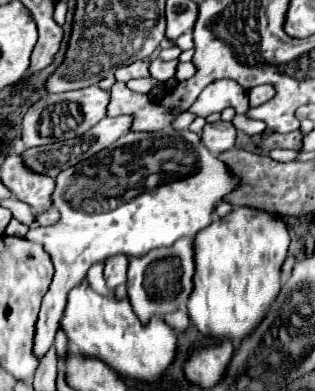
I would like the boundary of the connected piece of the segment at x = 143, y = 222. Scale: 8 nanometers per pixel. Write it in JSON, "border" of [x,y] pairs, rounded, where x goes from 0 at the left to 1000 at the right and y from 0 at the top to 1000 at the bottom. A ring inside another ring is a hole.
{"border":[[[527,330],[521,340],[413,335],[343,381],[197,437],[178,453],[178,478],[165,494],[165,529],[184,535],[190,560],[159,581],[108,581],[83,601],[89,616],[127,621],[140,632],[178,693],[114,826],[114,918],[133,918],[171,877],[171,857],[190,841],[190,816],[210,785],[216,744],[273,708],[273,693],[298,673],[330,673],[343,657],[375,647],[444,657],[495,632],[540,632],[578,606],[616,606],[629,591],[673,570],[673,540],[686,519],[743,478],[749,458],[730,453],[724,427],[705,422],[692,402],[660,391],[660,381],[648,381],[622,340],[546,330]]]}

